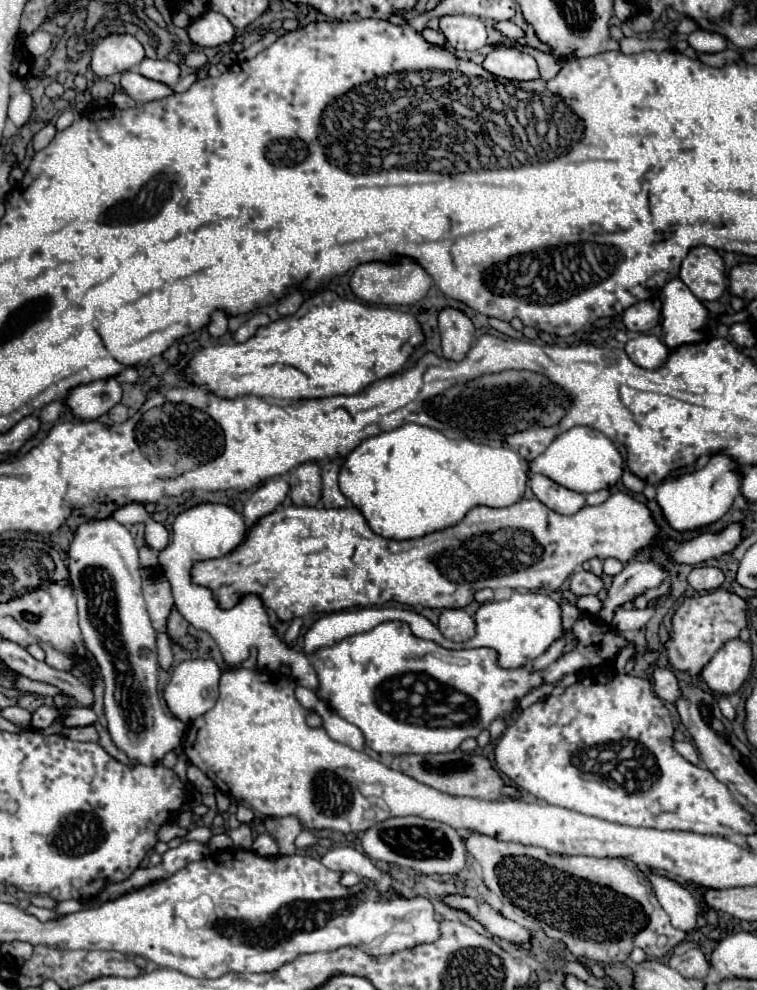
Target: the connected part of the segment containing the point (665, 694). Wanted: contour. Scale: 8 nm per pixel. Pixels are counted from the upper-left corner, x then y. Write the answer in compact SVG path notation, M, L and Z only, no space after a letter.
M657 668L657 670L655 670L655 678L657 678L657 684L653 684L655 694L657 694L661 700L665 700L665 702L675 704L675 700L681 696L681 688L679 688L677 678L673 676L673 672L671 672L671 670L661 670L661 668Z

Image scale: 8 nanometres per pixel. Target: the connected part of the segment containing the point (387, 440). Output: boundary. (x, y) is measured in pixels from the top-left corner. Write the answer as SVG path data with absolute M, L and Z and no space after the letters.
M409 422L363 440L343 462L339 488L363 512L373 532L383 538L411 540L461 522L465 514L479 504L503 508L519 502L527 486L527 472L529 464L501 440L488 443L451 440L439 430Z

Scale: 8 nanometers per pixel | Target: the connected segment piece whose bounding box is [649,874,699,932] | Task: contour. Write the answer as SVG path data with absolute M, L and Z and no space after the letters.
M651 874L649 880L653 884L653 890L657 894L659 904L669 914L671 924L677 930L693 932L697 928L699 910L697 910L697 904L695 904L695 898L691 896L691 892L685 886L673 882L665 876Z

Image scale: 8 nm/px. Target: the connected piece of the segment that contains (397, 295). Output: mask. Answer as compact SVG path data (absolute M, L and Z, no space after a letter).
M407 256L397 258L393 264L385 264L385 262L365 262L359 264L351 276L351 290L355 292L357 298L365 300L365 302L373 302L373 304L415 304L419 302L429 286L431 286L431 276L413 260Z

